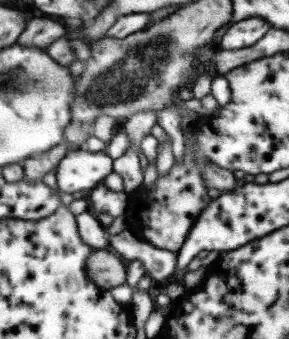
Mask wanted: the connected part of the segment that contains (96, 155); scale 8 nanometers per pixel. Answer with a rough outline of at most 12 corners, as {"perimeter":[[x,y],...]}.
{"perimeter":[[71,150],[55,170],[60,191],[95,190],[113,173],[107,150]]}

